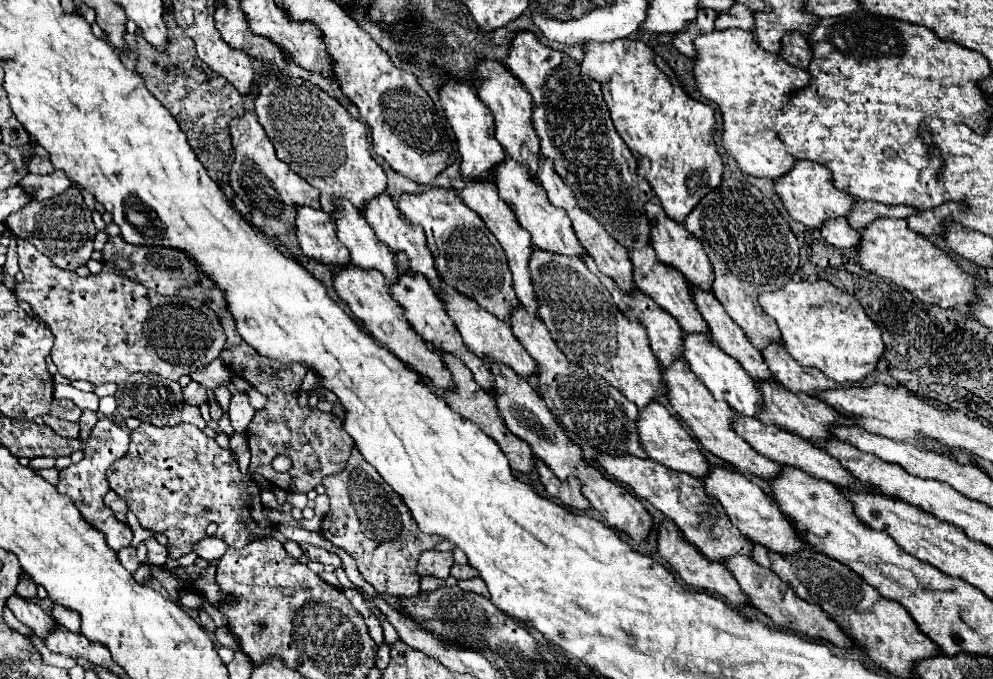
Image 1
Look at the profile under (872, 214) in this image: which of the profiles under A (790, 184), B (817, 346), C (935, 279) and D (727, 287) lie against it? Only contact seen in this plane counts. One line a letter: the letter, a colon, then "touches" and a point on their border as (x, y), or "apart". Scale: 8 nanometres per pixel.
A: touches (852, 209)
B: apart
C: touches (883, 218)
D: apart

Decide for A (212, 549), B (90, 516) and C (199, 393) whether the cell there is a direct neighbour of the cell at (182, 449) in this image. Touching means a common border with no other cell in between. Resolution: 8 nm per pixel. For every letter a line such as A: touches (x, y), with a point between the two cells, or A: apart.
A: touches (222, 540)
B: touches (120, 457)
C: apart

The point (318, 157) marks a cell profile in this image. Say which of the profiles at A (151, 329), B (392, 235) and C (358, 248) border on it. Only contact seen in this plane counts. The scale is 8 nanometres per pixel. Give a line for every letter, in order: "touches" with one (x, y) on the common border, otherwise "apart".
A: apart
B: touches (372, 198)
C: touches (348, 202)

